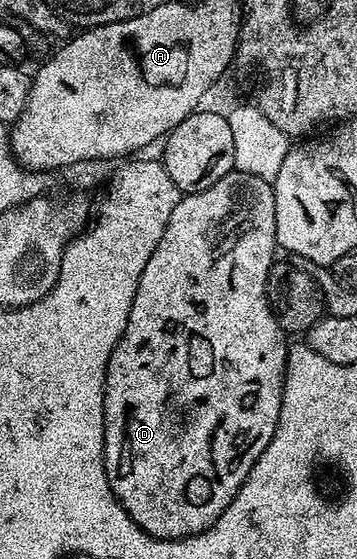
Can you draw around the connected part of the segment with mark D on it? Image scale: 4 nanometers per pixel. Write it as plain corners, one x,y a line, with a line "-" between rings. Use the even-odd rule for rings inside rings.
234,171
223,175
219,183
211,183
207,191
186,193
180,200
178,205
174,204
171,208
171,219
167,219
167,227
163,227
163,239
159,239
155,255
151,255
151,259
147,259
147,267
143,267
135,299
131,303
127,327
119,343
113,348
113,354
109,356
105,368
103,395
105,430
101,454
105,460
105,477
115,499
130,519
143,531
147,531
147,535
164,541
174,541
205,532
219,519
219,515
229,506
231,499
235,499
251,467
255,467
263,447
267,447
267,443
271,443
271,435
275,435
275,427
279,423
281,392
285,386
285,358
290,351
290,346
285,345
287,334
274,317
267,296
269,271
275,264
273,252
278,252
279,249
275,231
275,195
272,184
255,175

